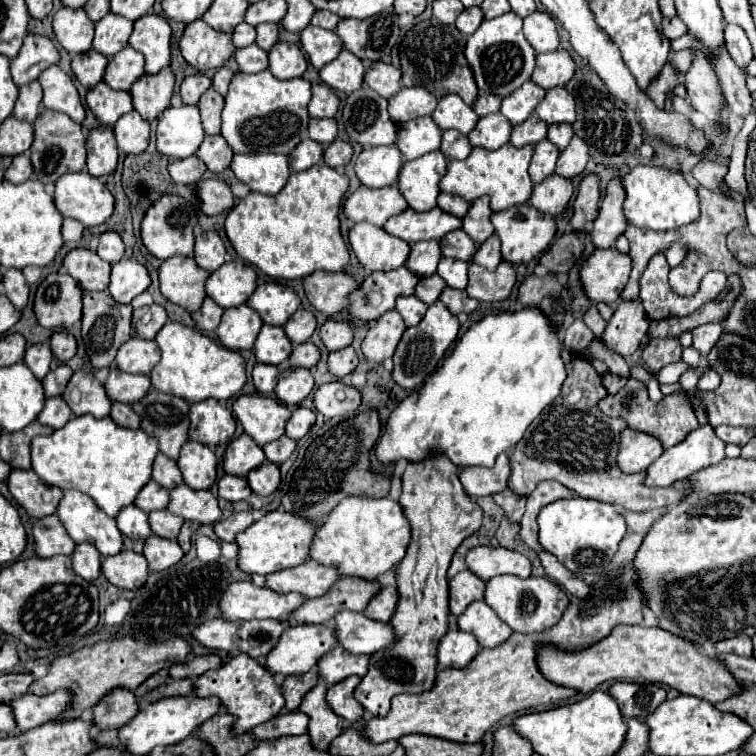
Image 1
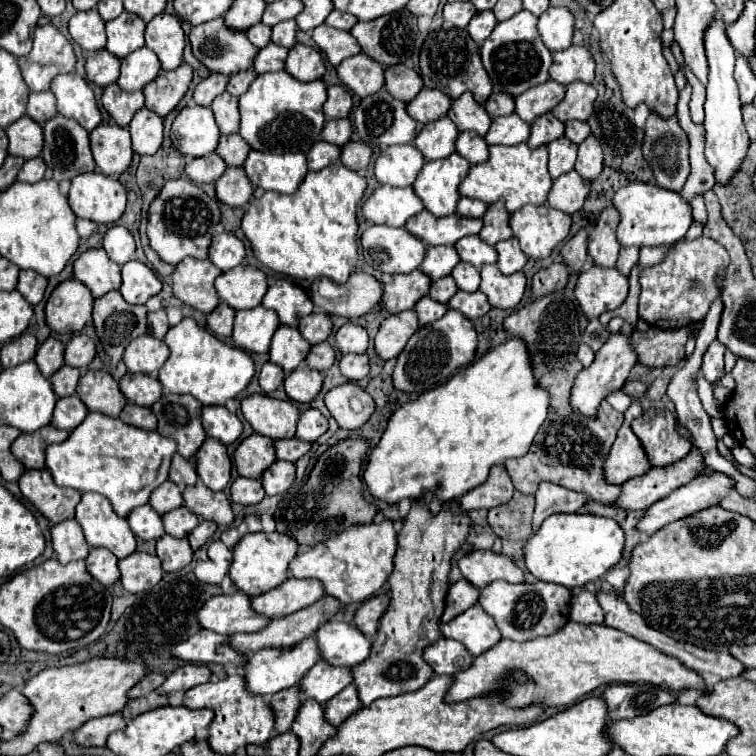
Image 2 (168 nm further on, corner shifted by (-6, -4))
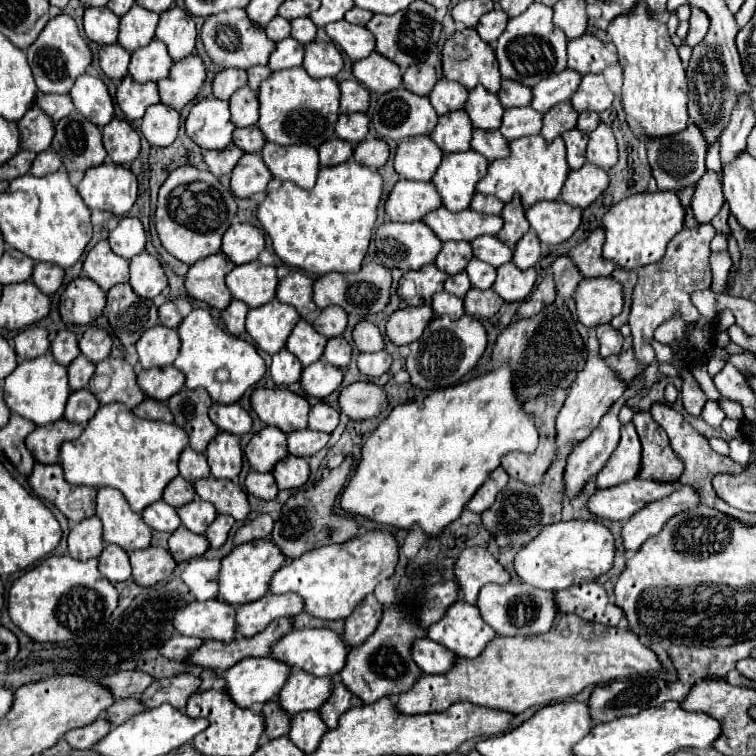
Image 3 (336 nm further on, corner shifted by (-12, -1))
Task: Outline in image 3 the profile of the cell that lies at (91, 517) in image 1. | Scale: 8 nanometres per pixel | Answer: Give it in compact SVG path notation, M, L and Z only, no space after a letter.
M112 487L98 489L96 517L104 527L104 541L120 545L126 553L144 549L150 545L150 527L134 513L124 495Z

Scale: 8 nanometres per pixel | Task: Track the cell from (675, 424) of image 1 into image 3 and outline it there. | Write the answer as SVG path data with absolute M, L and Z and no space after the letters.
M648 411L634 413L634 425L642 443L642 469L640 477L644 479L658 479L658 481L674 481L684 471L680 465L680 457L672 453L668 445L668 435Z

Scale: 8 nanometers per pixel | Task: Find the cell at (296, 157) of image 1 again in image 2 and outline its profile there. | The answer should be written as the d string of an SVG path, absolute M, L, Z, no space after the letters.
M318 142L308 152L308 168L310 170L322 170L340 158L340 146L330 142Z

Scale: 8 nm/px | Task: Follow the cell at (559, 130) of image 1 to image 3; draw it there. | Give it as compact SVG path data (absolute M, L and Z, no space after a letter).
M580 113L580 117L578 117L578 129L582 131L582 133L592 133L596 127L598 127L598 115L596 113Z

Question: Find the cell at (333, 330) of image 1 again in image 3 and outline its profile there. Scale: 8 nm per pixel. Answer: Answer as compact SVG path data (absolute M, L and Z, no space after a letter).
M360 321L354 327L352 337L354 337L354 343L360 351L380 351L384 347L384 341L382 341L378 327L368 321Z

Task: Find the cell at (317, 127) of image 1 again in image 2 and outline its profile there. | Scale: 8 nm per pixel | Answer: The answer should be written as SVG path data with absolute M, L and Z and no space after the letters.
M340 118L340 120L326 120L324 130L322 130L322 140L338 144L340 148L344 144L348 144L352 138L352 122L348 118Z

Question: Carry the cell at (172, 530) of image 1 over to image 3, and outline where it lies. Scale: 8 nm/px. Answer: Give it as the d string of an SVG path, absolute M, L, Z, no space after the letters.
M194 499L192 503L186 503L176 513L178 513L178 517L180 517L180 521L186 529L190 529L192 533L200 533L200 535L208 529L208 525L216 517L214 505L206 503L206 501L200 501L200 499Z

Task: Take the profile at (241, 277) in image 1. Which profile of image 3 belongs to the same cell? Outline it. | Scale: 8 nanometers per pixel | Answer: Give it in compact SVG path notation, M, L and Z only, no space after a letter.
M252 261L240 267L234 267L226 275L226 287L234 299L244 301L248 307L260 307L274 299L278 285L276 269L266 267L260 261Z

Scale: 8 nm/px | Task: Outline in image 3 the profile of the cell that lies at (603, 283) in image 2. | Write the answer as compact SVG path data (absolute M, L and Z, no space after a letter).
M614 277L582 279L576 289L578 319L586 327L608 323L622 311L624 289Z

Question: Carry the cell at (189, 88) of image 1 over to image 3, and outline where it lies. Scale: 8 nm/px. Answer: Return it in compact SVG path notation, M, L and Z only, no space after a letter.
M222 69L216 73L212 83L212 95L216 99L230 99L230 95L246 85L246 71L240 69Z

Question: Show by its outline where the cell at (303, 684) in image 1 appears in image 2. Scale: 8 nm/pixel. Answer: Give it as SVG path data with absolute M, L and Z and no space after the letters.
M292 686L290 690L282 690L278 694L272 694L268 698L268 704L274 712L274 730L278 734L282 732L288 732L292 722L294 722L294 716L300 708L300 700L298 700L298 686Z

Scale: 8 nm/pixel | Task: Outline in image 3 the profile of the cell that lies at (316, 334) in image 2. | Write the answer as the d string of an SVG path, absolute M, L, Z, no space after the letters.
M332 305L332 307L326 307L324 311L320 311L318 319L312 323L312 327L322 333L324 337L336 337L336 335L342 335L344 329L346 329L346 323L348 323L348 317L344 313L344 309Z

